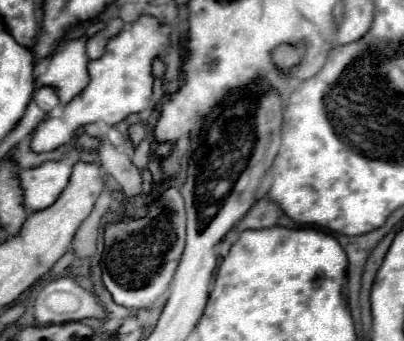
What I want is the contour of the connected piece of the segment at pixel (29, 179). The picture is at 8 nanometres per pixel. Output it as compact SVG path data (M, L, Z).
M65 157L61 161L43 163L35 169L21 169L19 183L23 189L23 205L27 207L27 211L35 213L55 203L71 177L71 167L71 157Z

